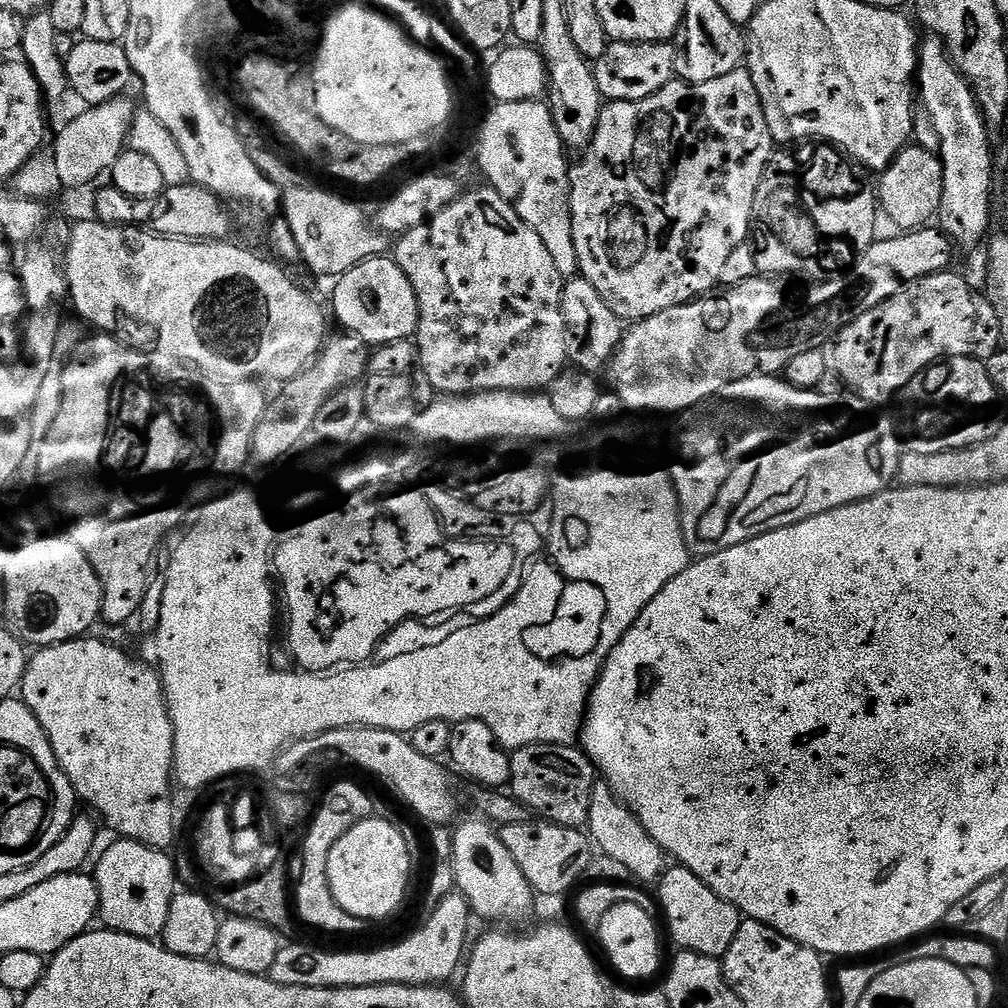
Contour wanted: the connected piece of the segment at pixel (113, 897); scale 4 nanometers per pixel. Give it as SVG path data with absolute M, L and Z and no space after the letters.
M113 839L113 844L99 853L95 861L96 872L94 879L98 886L98 898L100 899L99 919L104 919L103 927L110 932L121 932L137 936L143 940L155 941L163 937L166 918L170 914L170 902L176 897L178 891L178 877L173 857L168 857L167 851L158 848L148 848L139 844L137 840Z

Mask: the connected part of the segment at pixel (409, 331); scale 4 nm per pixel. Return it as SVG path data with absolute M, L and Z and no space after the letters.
M387 255L371 256L369 260L361 260L358 266L354 266L343 276L335 281L336 289L332 292L332 312L336 315L336 320L340 323L339 327L343 331L350 332L357 336L358 339L363 340L369 346L378 344L385 344L386 342L398 342L399 340L406 340L416 335L416 327L418 326L418 298L414 294L414 286L410 282L410 278L406 278L406 274L402 274L402 270L397 266L395 259L389 258Z

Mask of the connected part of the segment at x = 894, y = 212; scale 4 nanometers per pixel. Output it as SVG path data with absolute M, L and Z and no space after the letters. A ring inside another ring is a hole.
M905 146L892 160L890 167L885 168L879 177L878 184L878 204L888 215L888 220L892 224L897 224L900 230L915 230L931 225L937 219L942 202L942 190L944 189L944 179L942 178L942 162L937 158L935 152L928 152L919 146Z

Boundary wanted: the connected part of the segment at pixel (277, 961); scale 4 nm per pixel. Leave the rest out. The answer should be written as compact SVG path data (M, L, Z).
M451 894L431 911L432 917L413 936L389 948L376 948L373 952L323 952L320 948L307 948L304 944L281 947L278 958L274 958L274 966L270 966L266 975L278 986L303 988L361 988L379 984L443 985L448 982L444 980L450 979L455 972L457 975L465 959L466 945L469 943L470 909L463 896Z

